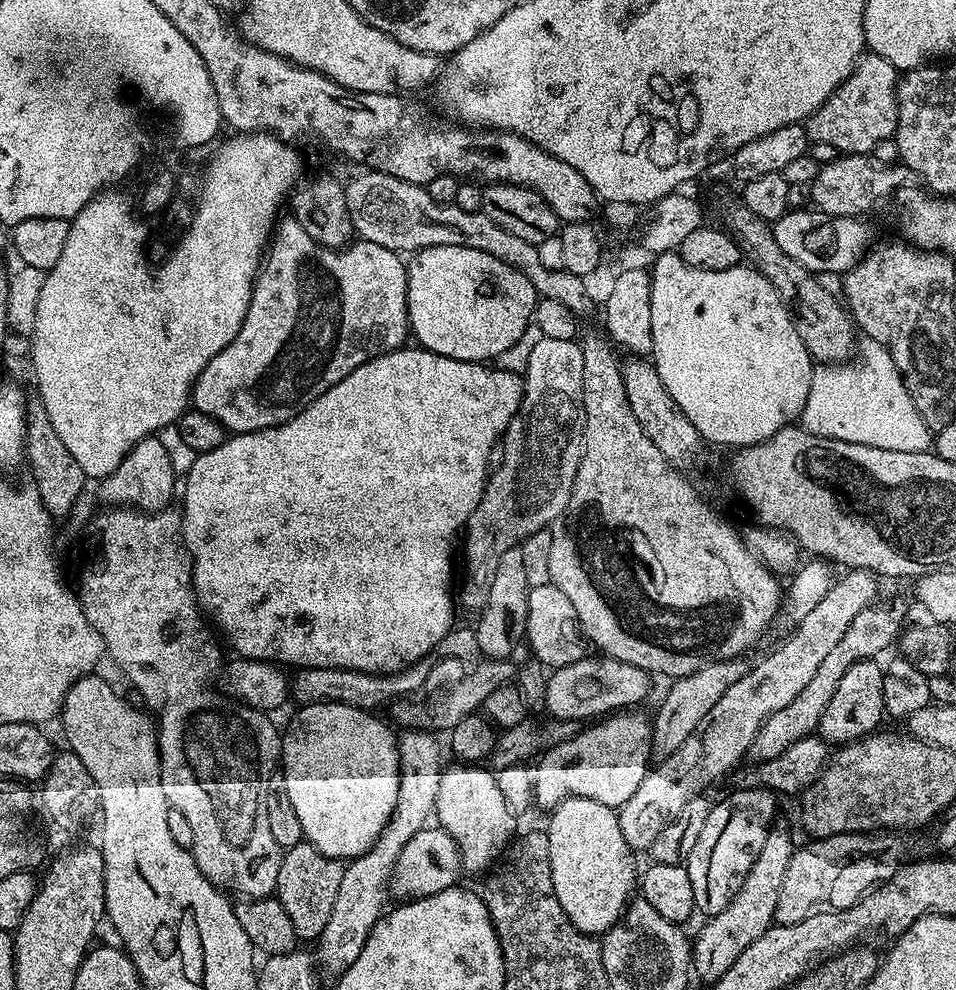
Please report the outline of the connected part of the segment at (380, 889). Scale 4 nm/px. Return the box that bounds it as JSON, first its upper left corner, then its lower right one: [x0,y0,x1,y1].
[314,730,442,974]

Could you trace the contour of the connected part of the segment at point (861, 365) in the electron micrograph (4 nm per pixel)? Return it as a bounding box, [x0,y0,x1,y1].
[799,340,934,452]

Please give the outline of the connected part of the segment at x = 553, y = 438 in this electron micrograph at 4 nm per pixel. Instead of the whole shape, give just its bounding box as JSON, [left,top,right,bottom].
[458,340,586,610]

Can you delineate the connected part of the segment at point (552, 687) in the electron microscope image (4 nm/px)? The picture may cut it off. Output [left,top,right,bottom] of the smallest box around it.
[545,656,649,722]

